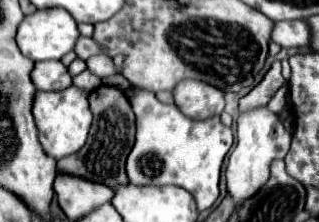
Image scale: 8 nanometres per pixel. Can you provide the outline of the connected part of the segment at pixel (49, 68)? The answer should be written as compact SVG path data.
M45 61L35 63L31 71L31 81L41 91L61 91L71 85L71 75L61 61Z

